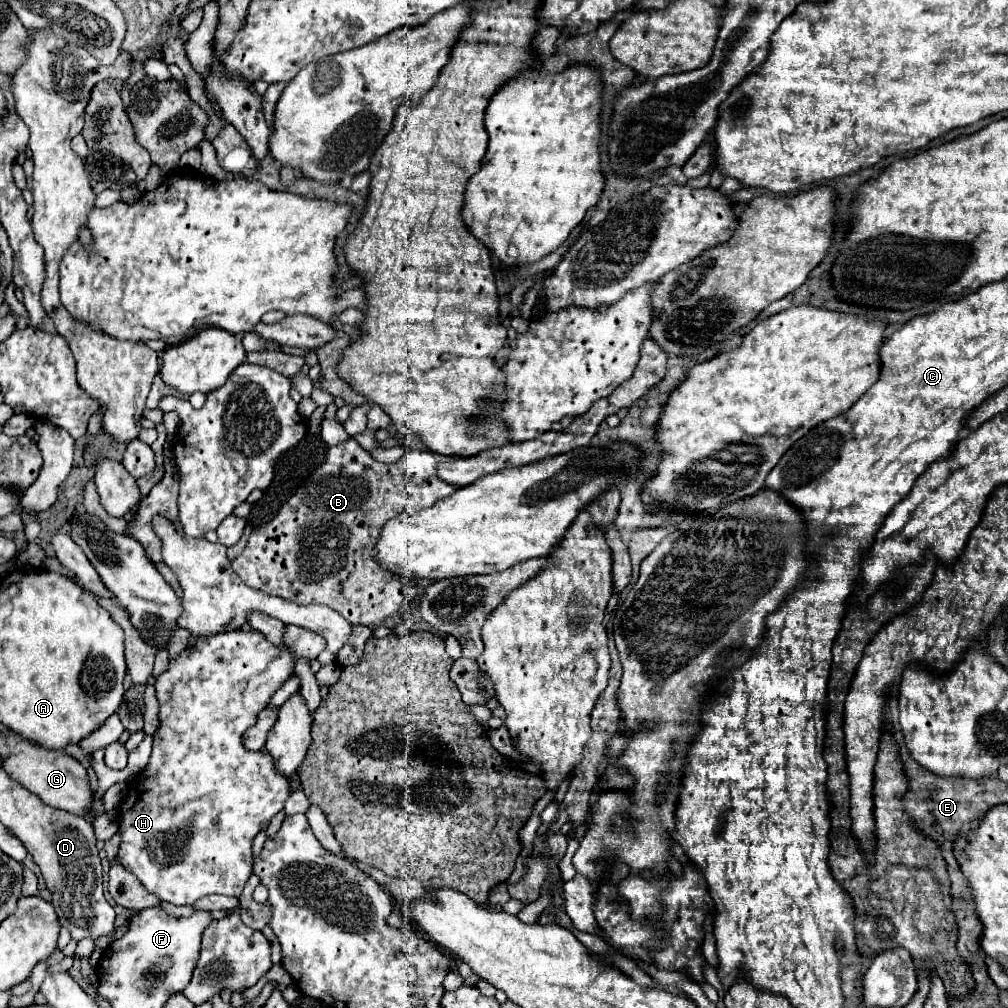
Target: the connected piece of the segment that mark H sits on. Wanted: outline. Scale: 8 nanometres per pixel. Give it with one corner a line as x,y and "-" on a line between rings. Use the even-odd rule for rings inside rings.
288,625
284,631
284,643
280,643
280,647
276,647
276,643
268,643
268,639
264,639
262,631
228,631
228,633
220,633
208,639
198,639
194,643
192,653
180,653
180,657
176,661
170,661
166,673
162,673
160,677
156,677
156,697
160,701
160,729
154,733
154,747
152,747
152,755
150,755
150,763
146,765
144,771
140,771
136,777
132,777
128,781
128,795
120,807
120,815
118,815
118,827
122,833
122,843
120,843
120,859
122,863
138,877
138,881
152,893
156,895
160,901
168,901
172,905
194,905
200,897
212,895
212,893
222,893
222,895
234,895
238,897
242,893
244,883
248,881
248,877
252,875
252,841
254,837
268,827
270,819
282,811
288,795
290,795
290,787
288,781
278,775
278,771
274,769
274,759
268,753
252,753
246,751
242,747
242,735
256,723
260,711
264,711
272,699
272,695
282,687
282,683
294,675
294,663
296,659
316,659
326,647
326,639
314,631
308,631
304,627
292,627

